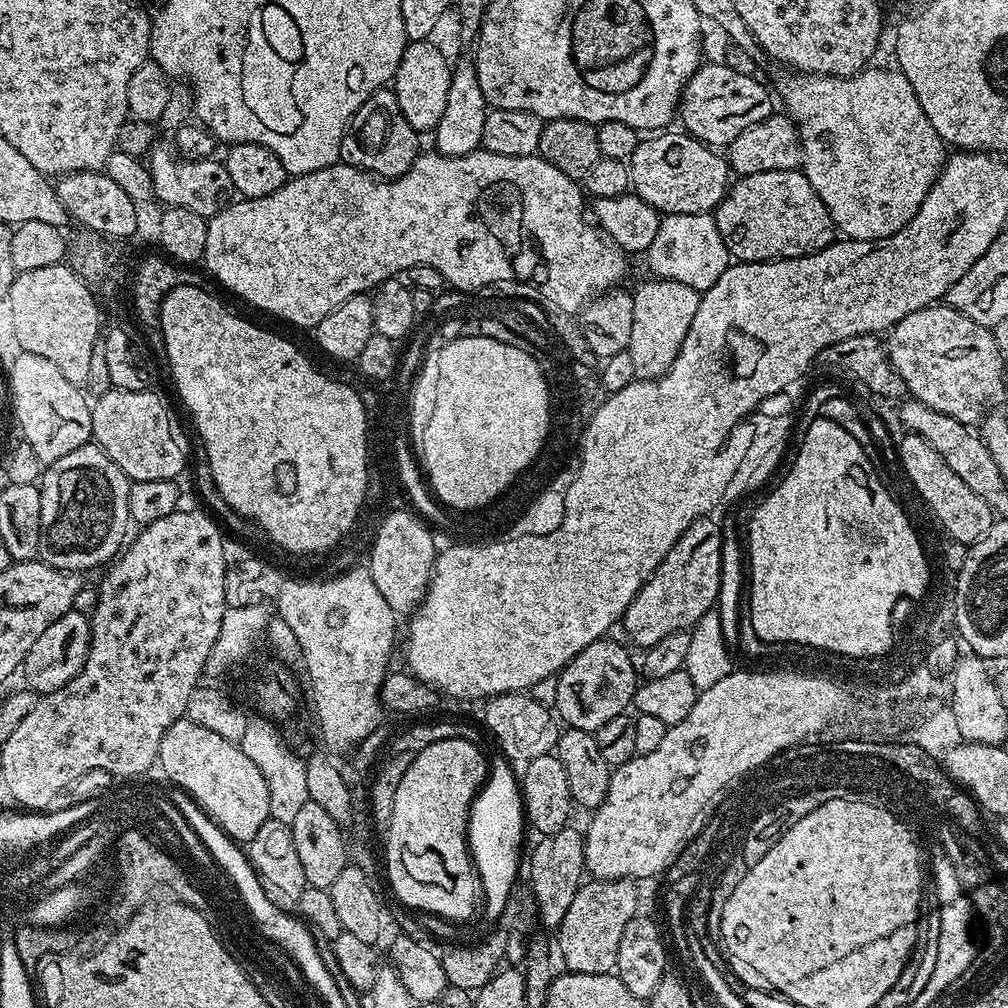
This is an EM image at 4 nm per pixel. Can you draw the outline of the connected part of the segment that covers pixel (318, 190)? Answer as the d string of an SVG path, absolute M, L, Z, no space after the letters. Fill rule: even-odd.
M429 150L429 152L427 152L428 151L425 151L423 154L417 156L414 166L410 166L410 170L406 174L396 177L395 180L377 179L371 172L363 172L360 168L355 168L343 162L337 162L326 166L322 170L314 170L305 176L291 177L282 187L278 190L274 190L274 194L266 194L266 198L254 198L253 200L240 198L235 202L229 202L222 211L215 212L212 216L207 217L206 250L204 251L204 259L202 261L203 267L208 267L209 273L207 272L207 275L209 277L212 275L222 287L229 288L234 295L241 296L246 303L253 304L254 307L261 308L262 311L269 312L270 315L277 316L280 320L289 320L290 323L297 324L300 328L312 330L315 329L318 322L322 322L322 318L326 318L326 314L330 314L330 310L334 310L334 306L342 306L342 302L346 302L346 298L371 293L382 281L399 277L407 268L413 268L414 266L434 266L434 270L438 270L438 274L442 274L445 285L451 286L451 284L453 284L458 290L465 290L469 285L489 284L490 282L506 282L507 284L511 284L513 282L527 282L526 280L532 280L533 290L548 303L548 306L558 311L571 314L579 313L580 309L583 308L589 300L593 300L593 298L600 295L600 293L607 292L617 287L617 285L621 283L620 279L627 274L629 257L618 245L613 244L612 241L596 227L595 223L590 222L589 217L586 215L586 200L584 204L586 196L582 191L581 185L577 183L577 181L570 179L566 174L562 174L562 170L558 170L558 166L546 162L538 154L535 156L523 156L522 158L506 158L506 154L494 154L493 152L485 152L483 150L477 150L465 156L443 156L441 152L435 150Z

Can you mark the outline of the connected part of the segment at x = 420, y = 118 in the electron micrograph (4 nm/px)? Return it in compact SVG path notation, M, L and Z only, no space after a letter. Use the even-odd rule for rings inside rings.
M431 39L409 42L402 50L402 62L398 62L398 70L394 77L398 106L402 106L402 114L406 114L406 122L410 122L412 129L421 134L435 133L438 122L442 122L453 69L450 60L448 64L447 58L444 57L443 50L432 43Z

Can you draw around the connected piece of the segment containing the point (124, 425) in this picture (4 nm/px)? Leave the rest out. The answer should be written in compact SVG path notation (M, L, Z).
M113 386L108 392L95 397L92 410L92 440L100 451L105 452L118 467L124 471L129 481L145 480L154 482L154 478L176 480L184 468L184 448L172 429L172 416L168 413L168 404L148 388L142 390L126 390Z

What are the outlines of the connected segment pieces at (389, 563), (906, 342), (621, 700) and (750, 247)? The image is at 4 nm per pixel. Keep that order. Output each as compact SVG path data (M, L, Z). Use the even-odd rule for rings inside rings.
M415 514L411 519L402 515L392 516L392 519L384 524L383 532L380 532L376 551L374 551L375 564L369 564L367 569L371 572L372 580L374 585L378 586L379 593L386 598L386 602L397 614L411 613L424 598L428 581L432 578L432 566L438 555L438 547L436 548L436 540L432 537L431 530L433 531L419 515Z
M937 302L914 314L906 314L886 336L888 360L902 374L908 396L936 410L976 426L985 419L987 408L1004 400L1004 358L992 329L966 318L947 303Z
M611 638L598 639L560 669L556 676L557 700L554 712L565 720L563 723L567 727L595 734L598 726L629 711L638 687L638 668L634 660L632 664L624 646L621 641Z
M794 168L739 177L714 215L722 242L736 262L792 260L822 250L834 240L834 225L822 198L803 171Z

